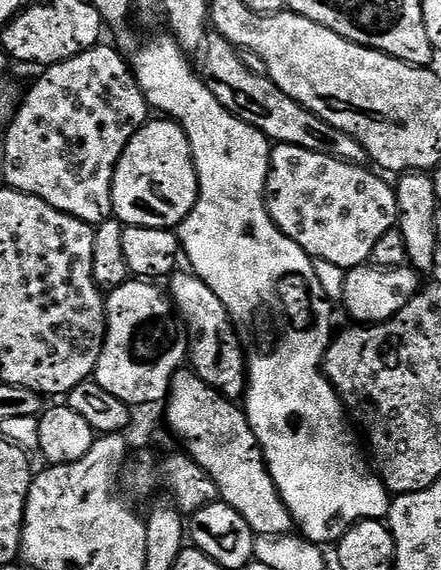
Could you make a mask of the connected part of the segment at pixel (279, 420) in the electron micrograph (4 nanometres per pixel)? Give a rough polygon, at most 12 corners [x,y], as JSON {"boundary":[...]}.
{"boundary":[[172,34],[131,55],[189,135],[184,259],[245,349],[243,411],[304,539],[391,493],[323,371],[333,304],[265,206],[271,141]]}

